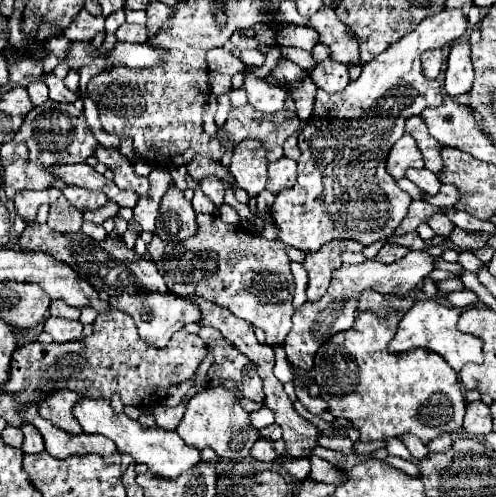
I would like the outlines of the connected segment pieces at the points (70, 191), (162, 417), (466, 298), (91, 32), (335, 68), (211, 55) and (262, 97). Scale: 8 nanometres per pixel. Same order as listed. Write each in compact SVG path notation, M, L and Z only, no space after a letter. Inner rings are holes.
M70 185L70 187L64 187L62 189L62 195L74 205L78 207L80 211L84 209L98 209L102 207L108 197L104 191L90 191L90 189L84 189L84 187L76 187L76 185Z
M184 399L178 407L164 407L164 405L156 407L156 411L154 411L156 425L158 425L158 427L164 427L164 429L168 429L168 431L174 431L174 429L180 425L182 417L184 417L186 405L188 405L188 399Z
M468 290L451 292L445 295L445 298L453 305L454 307L458 307L456 303L474 303L474 305L478 302L477 295Z
M82 9L64 31L64 37L68 37L70 41L92 40L99 32L105 32L104 24L105 19L102 16L94 17L86 9Z
M326 59L326 61L318 63L310 77L312 77L312 81L314 81L316 87L320 87L320 89L324 89L328 93L342 91L350 83L348 67L346 65L338 65L332 59Z
M222 47L208 51L208 67L210 67L210 71L222 73L222 75L244 73L244 63L234 53L230 53Z
M246 75L244 89L248 93L248 103L264 113L280 111L288 95L284 89L278 89L276 85L270 85L268 81L258 79L254 75Z

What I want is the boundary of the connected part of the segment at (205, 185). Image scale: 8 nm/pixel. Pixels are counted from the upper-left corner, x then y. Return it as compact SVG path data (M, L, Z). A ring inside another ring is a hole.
M214 175L204 177L202 179L202 191L204 191L206 197L210 197L214 201L216 207L222 205L222 201L224 201L224 183L222 183L222 179L218 179Z

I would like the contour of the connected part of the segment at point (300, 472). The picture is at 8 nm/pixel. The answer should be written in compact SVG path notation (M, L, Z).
M294 459L294 461L284 461L280 463L280 467L284 467L290 475L294 475L296 479L304 481L310 475L310 459Z

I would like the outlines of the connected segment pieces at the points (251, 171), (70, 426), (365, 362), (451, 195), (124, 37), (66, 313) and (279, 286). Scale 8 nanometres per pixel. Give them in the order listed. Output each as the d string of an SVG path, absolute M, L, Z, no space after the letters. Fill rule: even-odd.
M244 139L234 147L230 173L236 179L236 185L248 191L250 197L258 195L266 187L266 149L256 139Z
M54 389L54 393L50 393L44 401L38 403L38 411L42 417L50 419L58 429L78 435L78 433L82 433L82 427L72 417L72 407L76 405L78 399L80 399L80 395L74 391L68 391L68 389L56 391Z
M360 311L354 325L348 331L340 331L332 335L318 353L348 353L336 355L334 359L322 361L316 359L314 363L314 381L320 387L320 397L328 401L330 413L338 419L348 419L354 429L360 431L360 441L374 441L374 439L388 439L400 437L402 433L416 435L422 443L432 441L442 433L452 433L462 427L464 419L464 391L458 383L458 375L442 357L429 349L416 348L398 355L388 351L388 343L397 331L402 319L400 313L390 313L386 317L378 317L372 311Z
M442 185L440 193L436 193L434 197L424 195L424 199L430 205L434 205L434 207L452 207L458 201L458 187L454 187L454 185Z
M124 23L122 27L118 27L116 37L118 37L118 41L128 41L128 43L148 41L146 27L144 25L130 25L130 23Z
M52 301L50 315L52 317L64 317L64 319L78 319L80 317L80 309L74 309L74 307L66 305L64 301Z
M198 215L198 237L192 237L184 243L174 241L162 241L160 237L152 237L148 245L148 253L162 273L168 289L172 289L180 297L198 295L204 297L230 313L234 313L238 319L248 321L254 327L260 327L266 333L266 343L276 345L286 339L286 335L292 329L292 297L294 297L294 277L290 273L290 257L286 253L286 243L276 239L268 241L260 237L254 231L248 231L240 223L224 223L220 217L212 215Z

